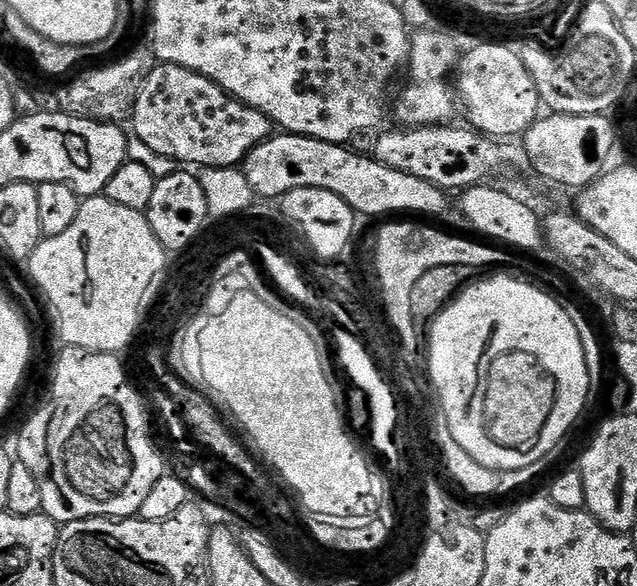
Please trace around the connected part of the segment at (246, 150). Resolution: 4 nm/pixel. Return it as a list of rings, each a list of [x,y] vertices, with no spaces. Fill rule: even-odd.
[[[157,63],[148,68],[148,77],[144,79],[142,90],[138,94],[136,104],[132,108],[130,125],[135,139],[146,142],[154,154],[162,154],[184,166],[197,164],[197,169],[235,168],[243,165],[252,149],[263,140],[273,135],[274,125],[270,117],[258,109],[251,108],[238,98],[231,96],[222,86],[218,86],[210,78],[198,74],[194,70],[186,70],[186,66],[177,64]]]

